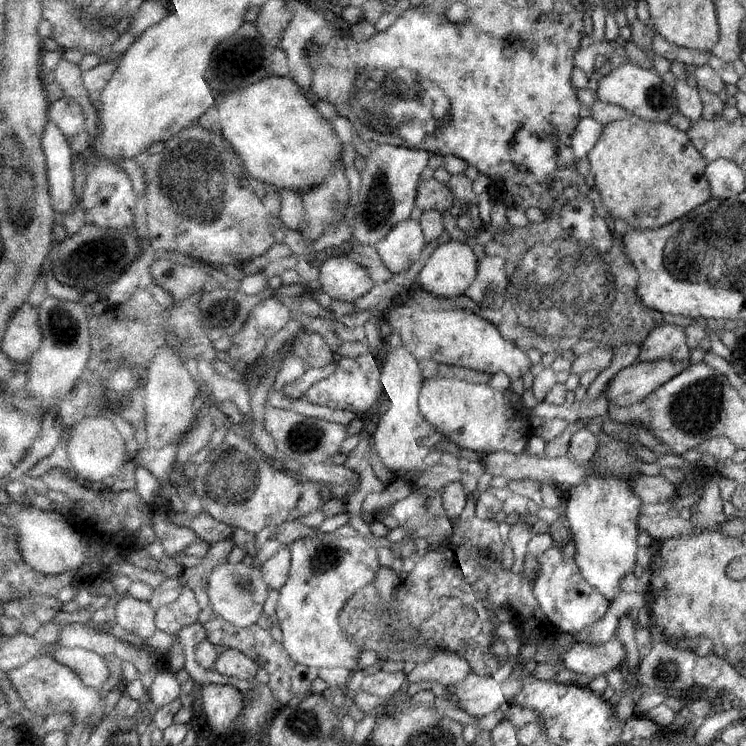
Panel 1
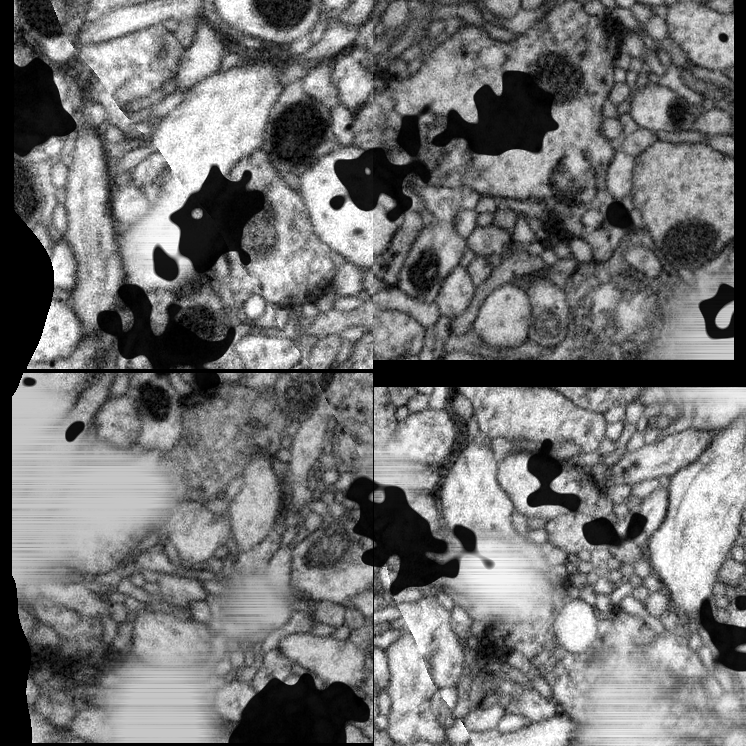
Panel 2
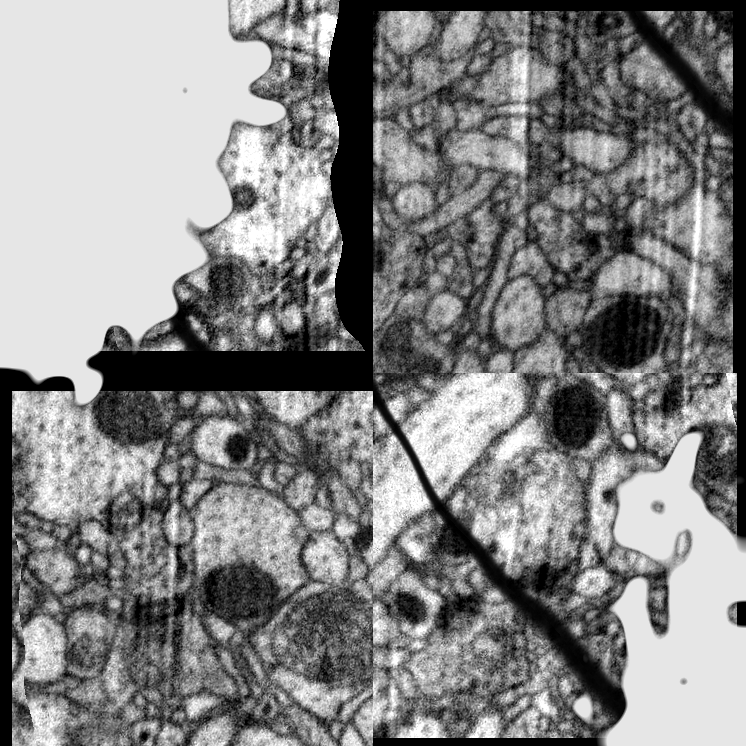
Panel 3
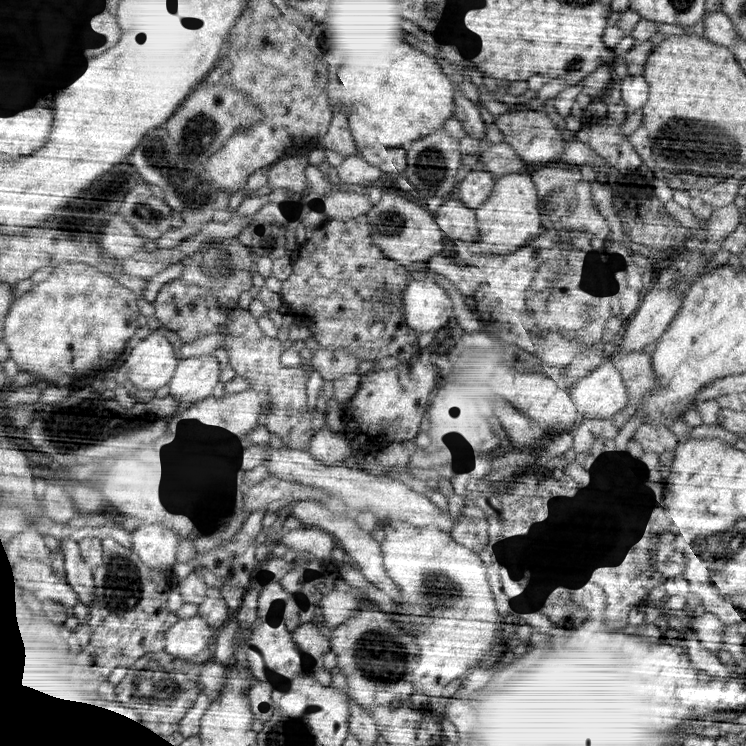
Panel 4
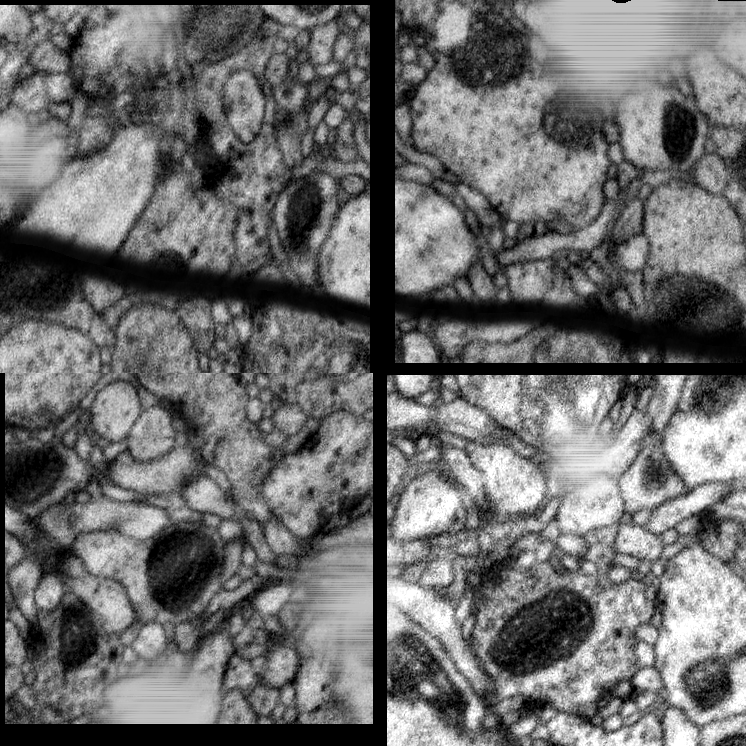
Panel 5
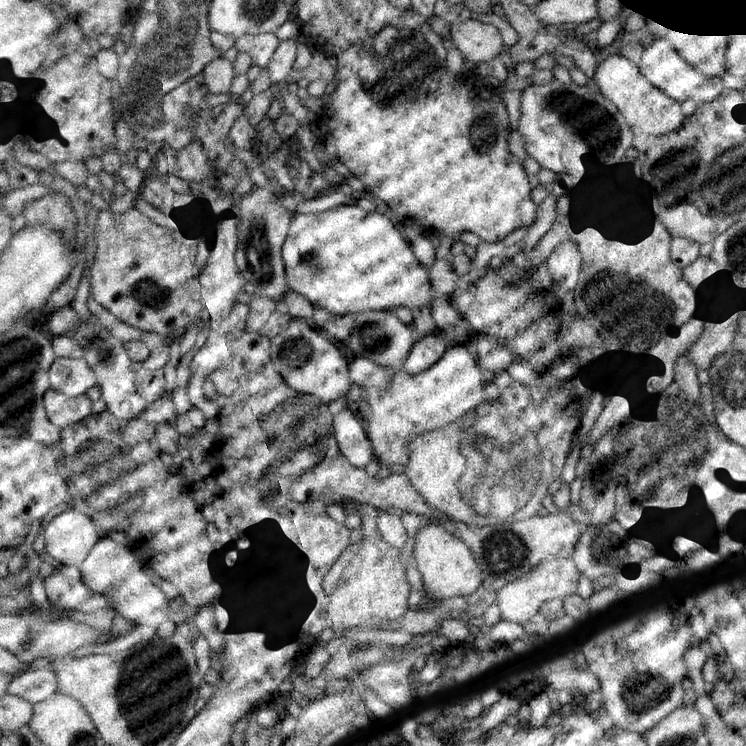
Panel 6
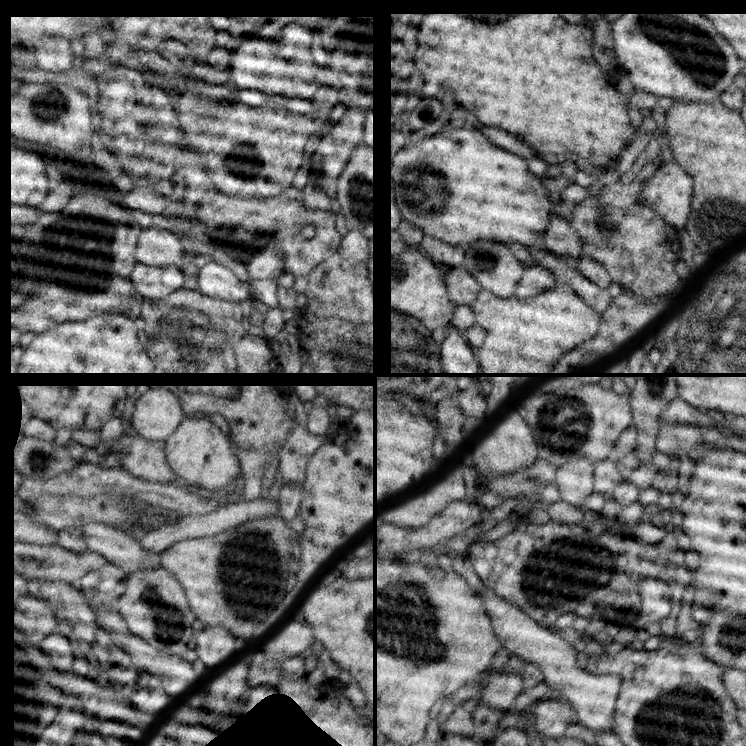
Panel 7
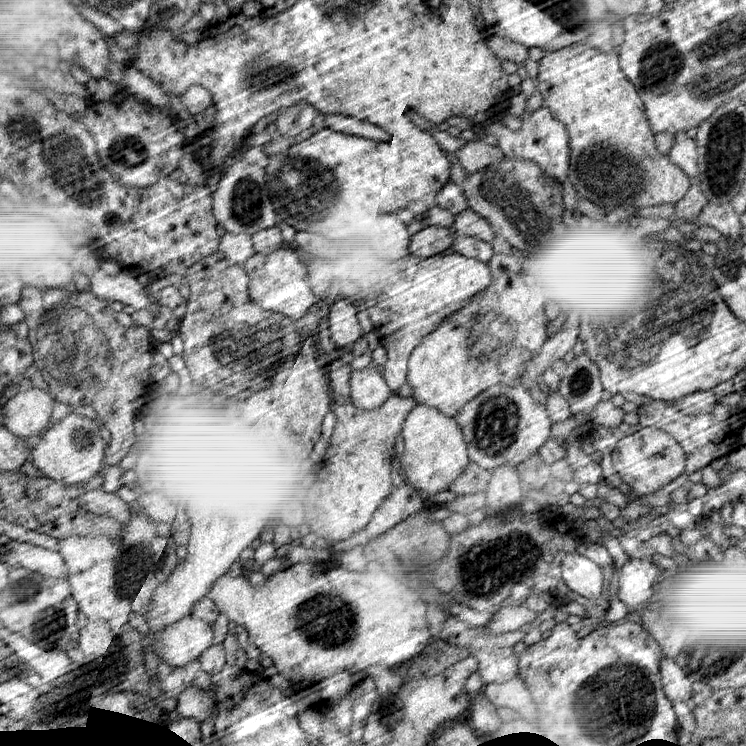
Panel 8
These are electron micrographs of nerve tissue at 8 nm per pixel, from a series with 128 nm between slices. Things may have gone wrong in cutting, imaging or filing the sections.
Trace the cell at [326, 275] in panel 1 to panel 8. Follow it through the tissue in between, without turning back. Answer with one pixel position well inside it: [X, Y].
[278, 282]

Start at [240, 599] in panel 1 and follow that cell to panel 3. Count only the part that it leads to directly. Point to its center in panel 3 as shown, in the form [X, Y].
[483, 152]

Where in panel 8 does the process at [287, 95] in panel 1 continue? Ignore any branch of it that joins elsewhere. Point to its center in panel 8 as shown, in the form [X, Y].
[353, 190]

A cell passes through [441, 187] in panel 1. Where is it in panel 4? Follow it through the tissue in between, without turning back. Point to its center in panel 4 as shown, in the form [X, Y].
[537, 142]

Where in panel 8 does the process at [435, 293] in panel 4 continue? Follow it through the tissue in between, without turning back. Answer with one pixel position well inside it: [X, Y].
[343, 318]

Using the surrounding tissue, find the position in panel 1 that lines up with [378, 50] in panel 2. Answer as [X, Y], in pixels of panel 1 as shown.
[344, 1]

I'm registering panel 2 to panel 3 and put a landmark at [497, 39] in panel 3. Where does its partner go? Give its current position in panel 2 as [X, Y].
[281, 538]

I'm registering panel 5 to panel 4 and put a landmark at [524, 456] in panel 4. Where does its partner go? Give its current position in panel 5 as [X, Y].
[499, 529]

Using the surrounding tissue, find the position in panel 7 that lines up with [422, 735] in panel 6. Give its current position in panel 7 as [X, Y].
[509, 655]

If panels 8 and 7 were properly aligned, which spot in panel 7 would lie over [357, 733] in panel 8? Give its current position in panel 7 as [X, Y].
[425, 742]

